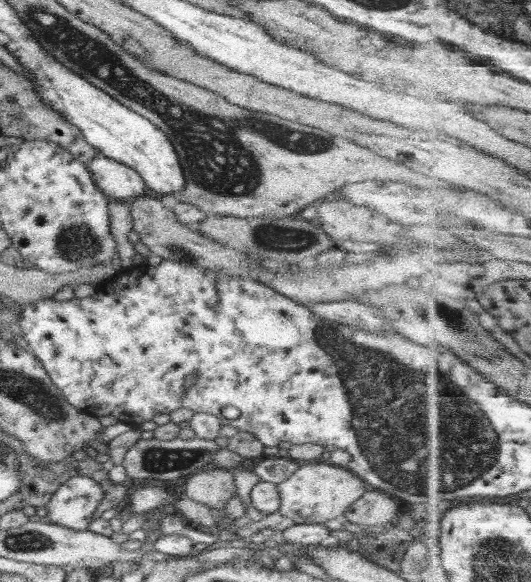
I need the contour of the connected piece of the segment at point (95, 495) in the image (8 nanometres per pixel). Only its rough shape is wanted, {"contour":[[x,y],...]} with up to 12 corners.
{"contour":[[74,475],[48,501],[46,521],[88,530],[104,497]]}

